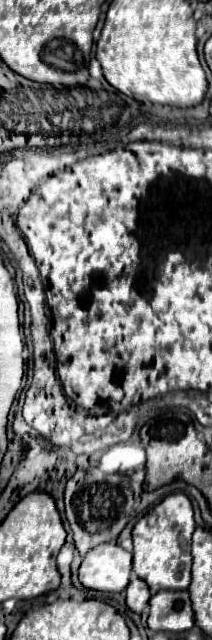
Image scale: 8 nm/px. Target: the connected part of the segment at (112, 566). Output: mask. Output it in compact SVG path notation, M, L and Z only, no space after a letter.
M113 542L89 550L79 568L81 584L99 592L123 592L129 584L129 574L131 552Z

